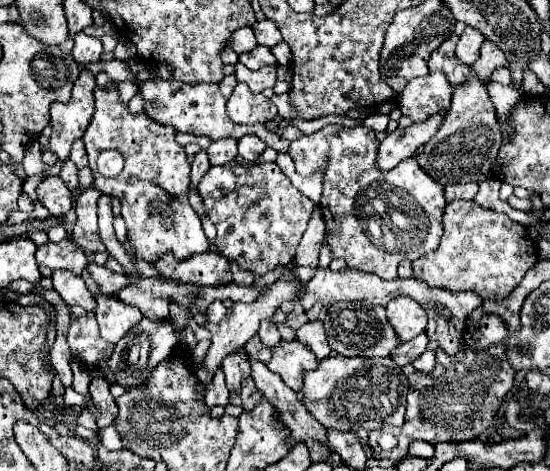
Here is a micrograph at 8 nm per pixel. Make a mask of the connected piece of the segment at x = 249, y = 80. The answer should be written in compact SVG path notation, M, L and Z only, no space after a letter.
M238 62L238 64L236 64L236 70L234 70L234 76L236 76L238 82L248 84L248 88L250 88L254 94L258 94L258 92L262 92L262 90L274 86L274 82L276 82L276 66L264 66L264 68L260 68L260 70L252 72L252 70L248 70L246 66L242 66L242 64Z

